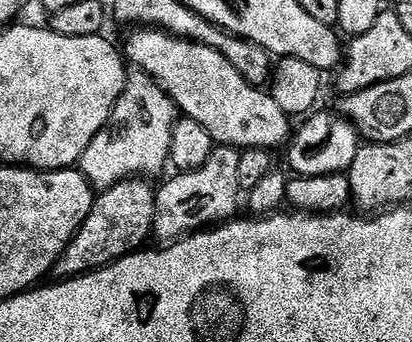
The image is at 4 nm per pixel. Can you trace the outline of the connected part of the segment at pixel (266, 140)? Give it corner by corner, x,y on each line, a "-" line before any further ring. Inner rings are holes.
139,27
127,37
125,57
132,66
136,65
138,72
144,77
150,77
153,84
159,88
169,100
175,104
176,110
189,119
197,119
205,131
214,139
216,145
231,145
237,150
266,149
275,151
275,148
286,146
293,132
292,118
281,109
271,97
266,88
251,85
213,47
198,45
195,41
187,41
183,37
174,37
171,33
164,33
161,29

